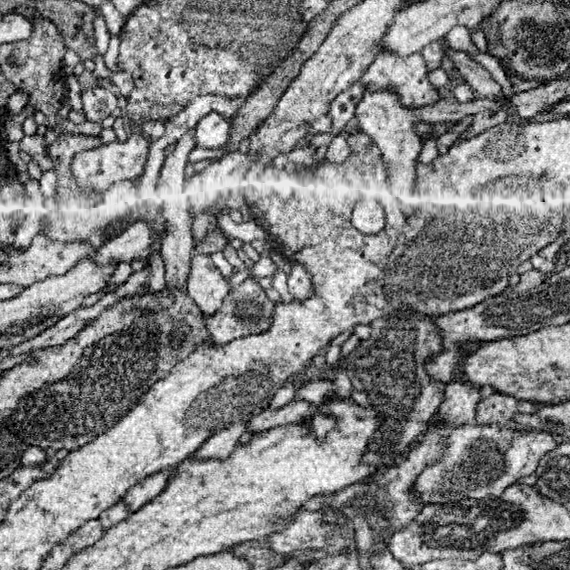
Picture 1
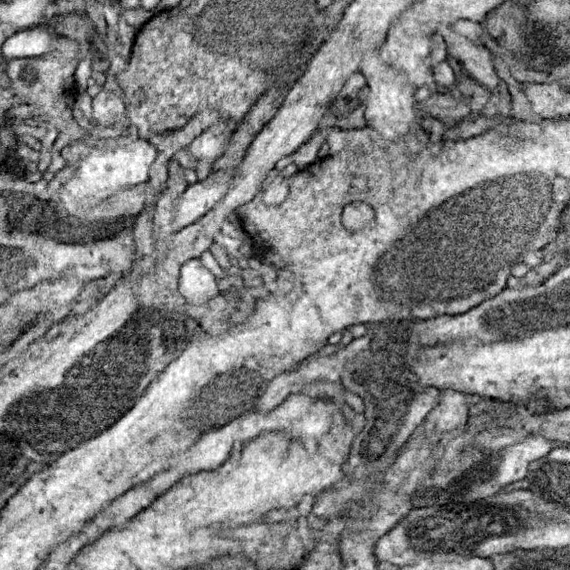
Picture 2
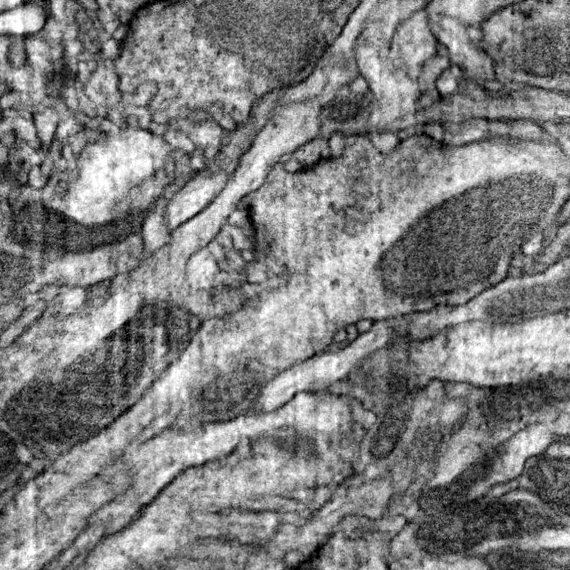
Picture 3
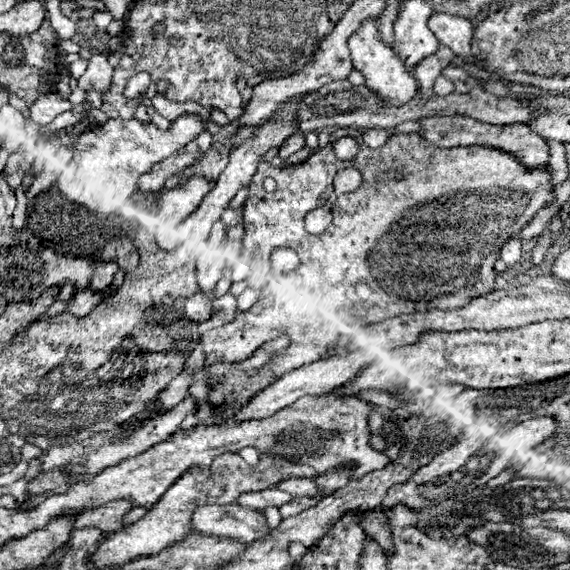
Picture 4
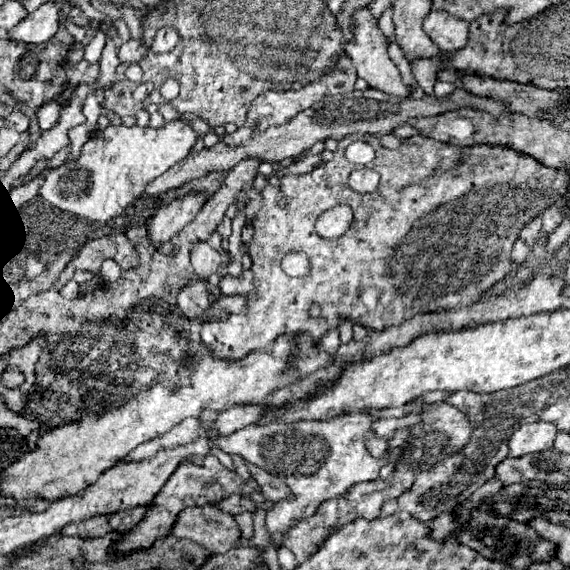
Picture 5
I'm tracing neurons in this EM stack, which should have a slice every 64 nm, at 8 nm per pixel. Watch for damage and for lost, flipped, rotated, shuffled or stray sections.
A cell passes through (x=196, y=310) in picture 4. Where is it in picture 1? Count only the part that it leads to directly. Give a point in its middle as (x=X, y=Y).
(x=251, y=313)

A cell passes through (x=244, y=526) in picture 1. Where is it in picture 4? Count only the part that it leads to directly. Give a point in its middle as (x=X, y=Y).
(x=228, y=477)

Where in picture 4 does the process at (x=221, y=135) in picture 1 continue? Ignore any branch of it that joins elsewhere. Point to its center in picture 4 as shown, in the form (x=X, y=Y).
(x=106, y=167)

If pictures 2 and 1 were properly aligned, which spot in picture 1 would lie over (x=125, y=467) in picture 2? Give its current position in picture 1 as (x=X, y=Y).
(x=132, y=462)

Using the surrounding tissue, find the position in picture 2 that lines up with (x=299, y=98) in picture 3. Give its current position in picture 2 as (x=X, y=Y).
(x=295, y=98)

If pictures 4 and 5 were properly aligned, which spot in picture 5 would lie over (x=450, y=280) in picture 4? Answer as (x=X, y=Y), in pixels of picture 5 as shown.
(x=464, y=276)

